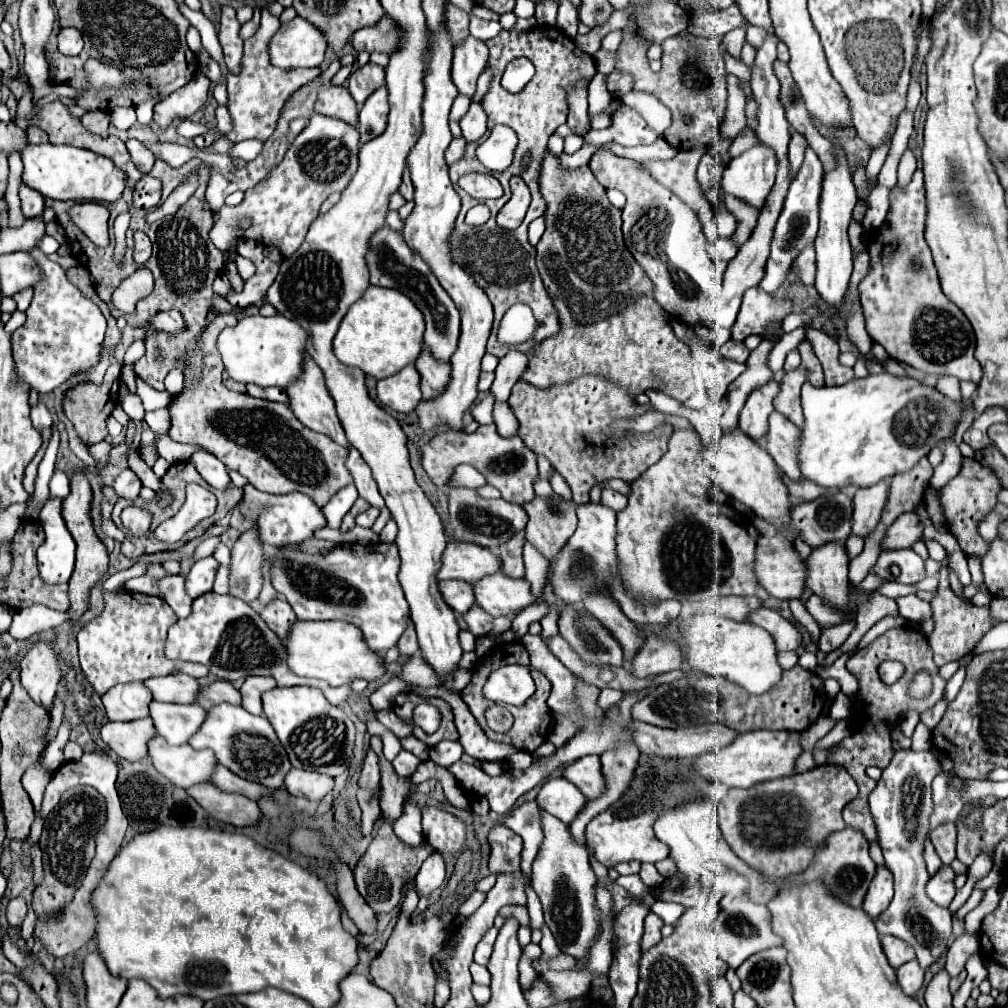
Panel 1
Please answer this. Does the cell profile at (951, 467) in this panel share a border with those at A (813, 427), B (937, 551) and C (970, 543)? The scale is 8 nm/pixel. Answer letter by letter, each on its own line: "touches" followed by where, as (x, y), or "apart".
A: touches (946, 439)
B: apart
C: touches (954, 475)

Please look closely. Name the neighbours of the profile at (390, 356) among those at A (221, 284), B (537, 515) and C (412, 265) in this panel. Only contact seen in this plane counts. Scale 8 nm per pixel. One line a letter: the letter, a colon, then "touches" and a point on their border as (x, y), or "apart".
A: apart
B: apart
C: touches (412, 302)

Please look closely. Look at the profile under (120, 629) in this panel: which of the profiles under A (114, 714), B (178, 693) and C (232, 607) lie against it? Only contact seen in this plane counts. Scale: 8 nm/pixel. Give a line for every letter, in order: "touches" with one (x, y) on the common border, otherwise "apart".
A: touches (122, 683)
B: touches (174, 672)
C: touches (181, 659)

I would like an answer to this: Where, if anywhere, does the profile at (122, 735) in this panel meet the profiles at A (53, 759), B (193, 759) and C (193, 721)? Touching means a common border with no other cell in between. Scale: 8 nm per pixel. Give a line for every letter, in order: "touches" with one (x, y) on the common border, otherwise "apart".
A: apart
B: touches (147, 744)
C: touches (153, 723)

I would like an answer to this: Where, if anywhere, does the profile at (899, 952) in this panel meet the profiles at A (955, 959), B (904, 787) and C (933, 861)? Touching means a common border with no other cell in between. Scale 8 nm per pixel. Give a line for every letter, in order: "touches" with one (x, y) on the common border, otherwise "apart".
A: apart
B: touches (902, 940)
C: apart

